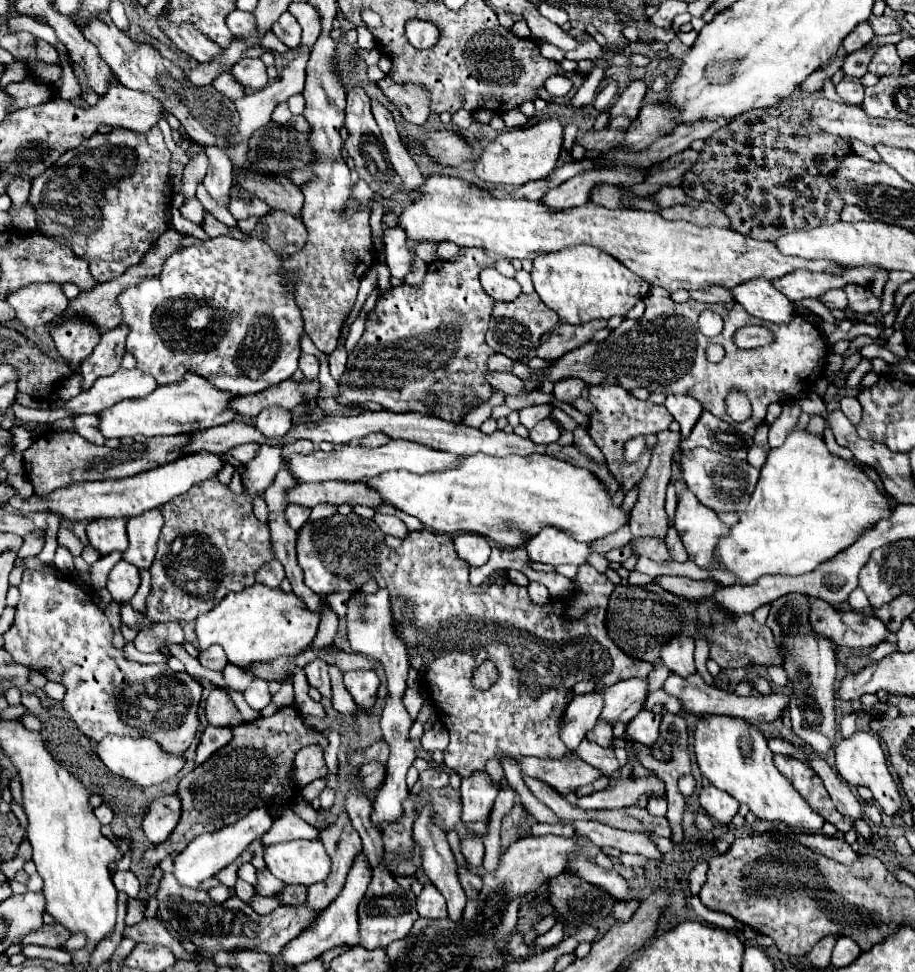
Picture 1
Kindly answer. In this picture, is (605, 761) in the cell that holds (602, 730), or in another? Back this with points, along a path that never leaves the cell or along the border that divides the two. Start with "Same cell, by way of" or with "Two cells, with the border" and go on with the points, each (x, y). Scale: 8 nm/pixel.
Two cells, with the border (586, 739), (588, 741), (594, 742), (595, 744), (598, 744), (599, 746), (602, 746), (603, 748), (610, 748)

